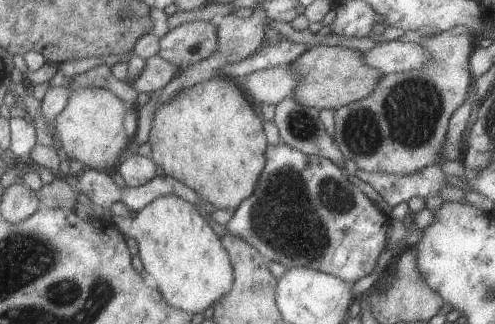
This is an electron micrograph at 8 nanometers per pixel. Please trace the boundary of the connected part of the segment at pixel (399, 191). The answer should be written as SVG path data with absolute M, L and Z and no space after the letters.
M431 164L409 175L388 174L383 172L366 172L357 169L356 177L368 183L388 203L395 206L411 197L435 195L443 185L454 184L454 179L441 173L439 165Z

